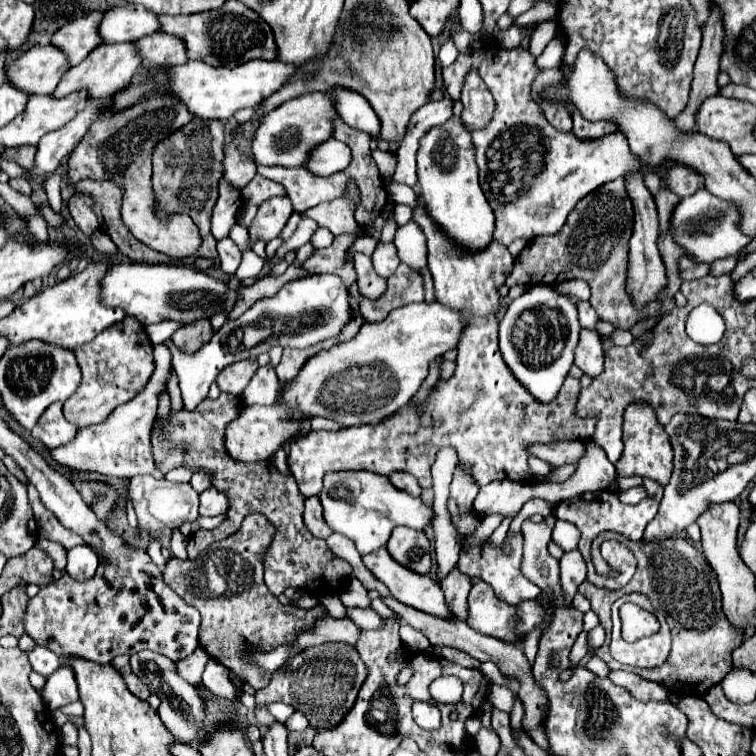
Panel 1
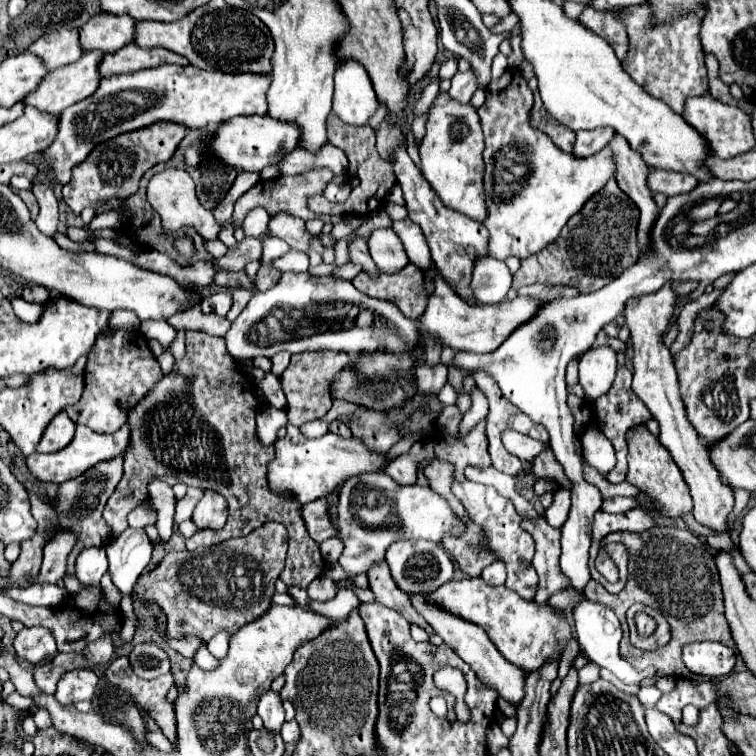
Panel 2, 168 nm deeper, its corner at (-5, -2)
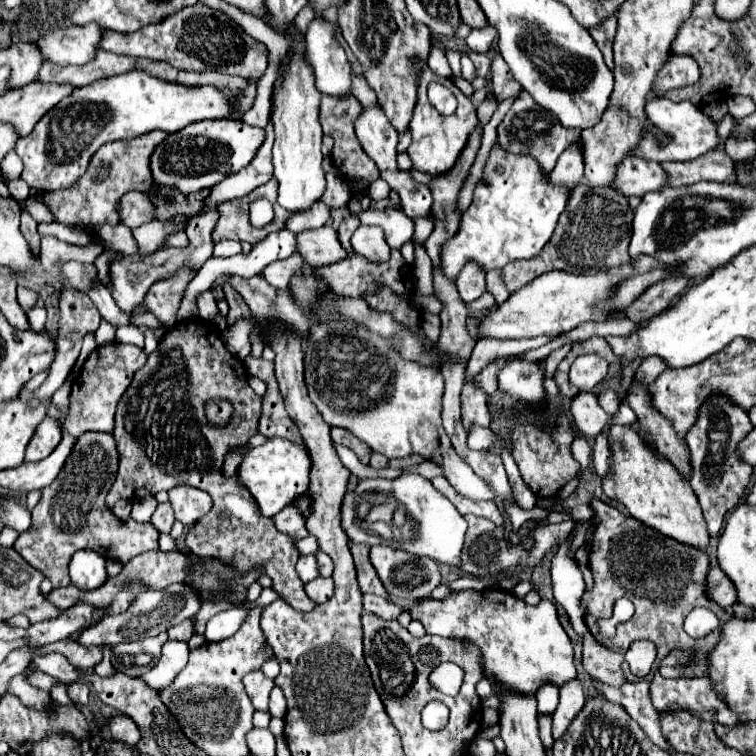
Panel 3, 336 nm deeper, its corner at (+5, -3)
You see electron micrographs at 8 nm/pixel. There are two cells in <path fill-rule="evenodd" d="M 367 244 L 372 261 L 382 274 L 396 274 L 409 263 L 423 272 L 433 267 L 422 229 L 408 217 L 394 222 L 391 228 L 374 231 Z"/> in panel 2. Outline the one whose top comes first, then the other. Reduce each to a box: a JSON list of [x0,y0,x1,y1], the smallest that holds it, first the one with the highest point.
[[391,217,433,272],[367,228,409,274]]

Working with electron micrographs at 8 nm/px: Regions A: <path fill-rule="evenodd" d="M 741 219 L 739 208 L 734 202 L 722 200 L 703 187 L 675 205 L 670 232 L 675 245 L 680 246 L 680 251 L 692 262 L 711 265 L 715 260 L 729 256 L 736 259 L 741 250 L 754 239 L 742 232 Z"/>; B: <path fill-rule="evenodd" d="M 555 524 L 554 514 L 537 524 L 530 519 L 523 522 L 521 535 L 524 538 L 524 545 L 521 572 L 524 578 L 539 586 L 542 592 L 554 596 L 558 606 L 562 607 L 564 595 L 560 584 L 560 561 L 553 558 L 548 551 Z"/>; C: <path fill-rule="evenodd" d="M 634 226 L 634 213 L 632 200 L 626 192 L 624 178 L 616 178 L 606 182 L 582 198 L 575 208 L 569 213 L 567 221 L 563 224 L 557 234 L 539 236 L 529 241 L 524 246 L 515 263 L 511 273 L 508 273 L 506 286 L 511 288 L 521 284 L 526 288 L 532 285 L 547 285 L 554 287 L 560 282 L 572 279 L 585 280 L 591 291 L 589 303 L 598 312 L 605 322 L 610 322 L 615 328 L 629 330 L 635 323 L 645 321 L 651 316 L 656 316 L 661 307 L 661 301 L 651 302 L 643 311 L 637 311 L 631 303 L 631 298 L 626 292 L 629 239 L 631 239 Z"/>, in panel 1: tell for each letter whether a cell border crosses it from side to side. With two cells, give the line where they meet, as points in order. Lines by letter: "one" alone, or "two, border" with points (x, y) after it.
A: one
B: one
C: one

